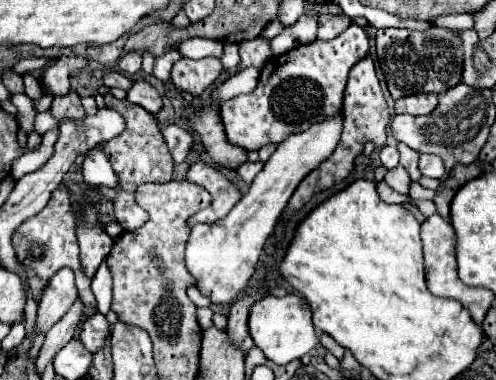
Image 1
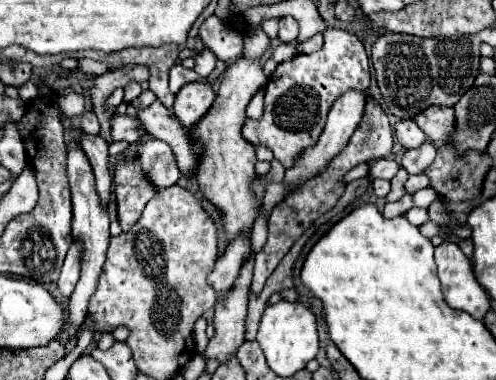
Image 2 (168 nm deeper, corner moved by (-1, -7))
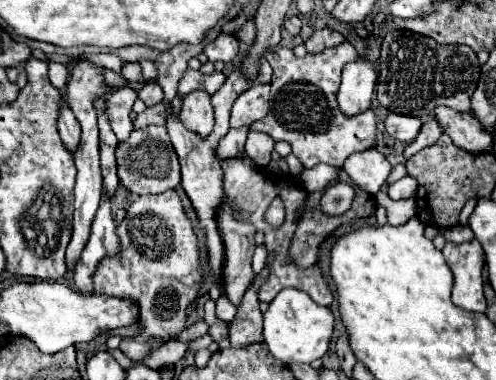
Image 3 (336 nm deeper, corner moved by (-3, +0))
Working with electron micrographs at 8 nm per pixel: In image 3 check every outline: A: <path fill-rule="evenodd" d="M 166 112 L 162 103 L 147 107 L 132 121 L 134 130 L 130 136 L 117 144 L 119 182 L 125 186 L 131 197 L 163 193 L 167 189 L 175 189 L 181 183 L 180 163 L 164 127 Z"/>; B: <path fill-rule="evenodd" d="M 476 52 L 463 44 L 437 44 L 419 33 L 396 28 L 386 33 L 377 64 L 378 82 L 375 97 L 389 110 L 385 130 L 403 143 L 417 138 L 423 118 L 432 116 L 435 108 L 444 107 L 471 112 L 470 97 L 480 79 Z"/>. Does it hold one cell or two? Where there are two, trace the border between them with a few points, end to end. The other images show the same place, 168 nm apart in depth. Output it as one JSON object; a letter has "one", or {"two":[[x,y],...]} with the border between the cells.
{"A":{"two":[[163,126],[149,124],[142,128],[134,129]]},"B":{"two":[[389,112],[408,114],[422,119]]}}

